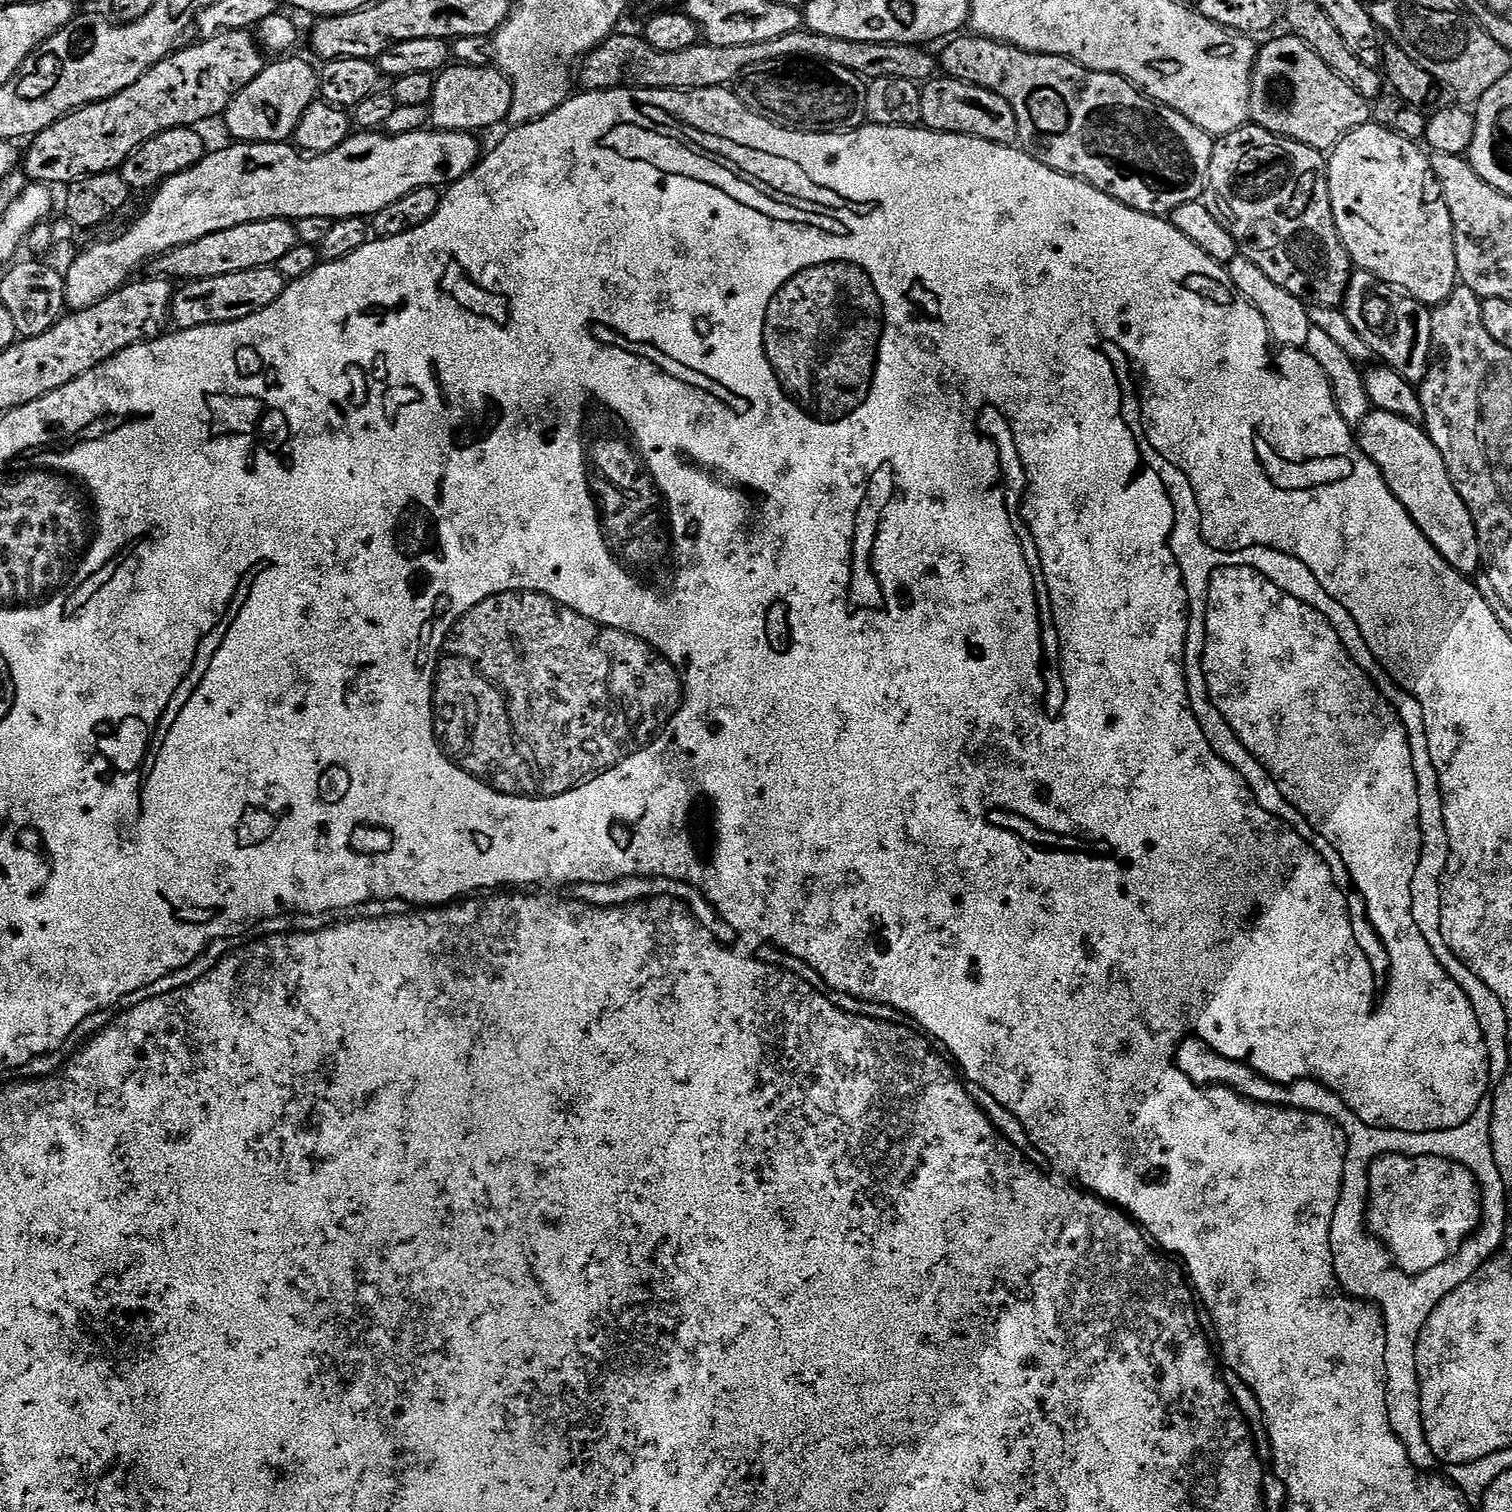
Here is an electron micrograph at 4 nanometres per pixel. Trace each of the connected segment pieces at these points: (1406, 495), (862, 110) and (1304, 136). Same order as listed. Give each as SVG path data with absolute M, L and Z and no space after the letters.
M1372 410L1358 424L1358 443L1361 453L1376 463L1376 468L1382 474L1386 486L1392 491L1394 498L1402 502L1402 506L1410 514L1412 521L1420 527L1420 533L1434 546L1436 553L1454 571L1461 574L1472 574L1468 572L1474 571L1479 564L1482 564L1476 527L1470 518L1467 506L1464 505L1462 498L1450 482L1450 474L1447 466L1442 462L1442 454L1438 454L1438 446L1432 444L1427 431L1419 423L1407 420L1405 416Z
M788 58L754 62L754 66L746 66L742 74L734 81L734 91L746 107L758 118L776 124L779 128L789 128L791 132L853 132L855 128L863 128L866 114L867 83L863 76L846 70L846 66L834 66L825 60L809 60L807 58Z
M1291 34L1283 35L1256 53L1248 95L1251 123L1270 130L1275 136L1285 136L1311 148L1331 150L1346 133L1373 119L1373 105L1358 90L1346 86L1306 42Z

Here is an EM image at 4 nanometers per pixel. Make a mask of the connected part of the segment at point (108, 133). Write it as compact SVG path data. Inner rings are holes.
M251 31L220 32L199 42L159 60L134 86L126 86L126 90L97 104L78 108L31 137L32 149L22 156L22 172L29 176L27 179L38 184L69 185L84 176L119 170L135 148L160 132L200 126L203 120L223 117L233 98L265 68L265 53Z

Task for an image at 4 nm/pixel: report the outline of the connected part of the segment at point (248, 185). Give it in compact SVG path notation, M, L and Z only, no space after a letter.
M425 130L414 134L389 136L383 131L357 131L349 136L342 146L330 150L321 156L301 154L291 143L246 144L229 143L229 148L220 148L217 152L209 151L190 170L179 172L165 180L159 188L151 193L152 201L148 209L113 240L104 240L93 248L88 248L72 265L66 269L64 276L65 305L69 309L89 308L102 298L120 291L137 275L140 267L147 265L163 252L174 250L183 244L198 242L206 234L218 230L230 230L230 226L242 226L259 220L305 220L322 218L338 221L352 217L371 218L382 211L390 202L398 202L410 190L419 188L440 188L451 186L475 168L481 159L480 144L470 132L442 132Z

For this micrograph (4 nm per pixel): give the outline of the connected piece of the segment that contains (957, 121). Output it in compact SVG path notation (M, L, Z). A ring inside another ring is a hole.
M933 78L920 89L922 118L920 124L933 132L953 132L1011 145L1017 139L1018 122L1010 102L977 84L967 84L951 78Z

